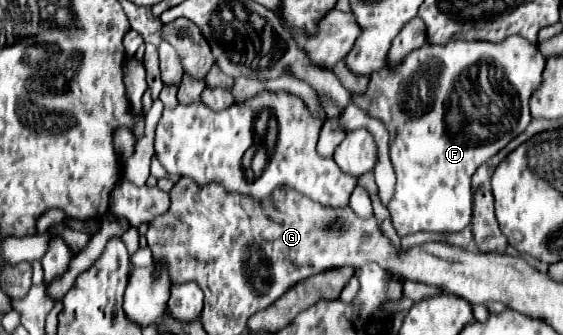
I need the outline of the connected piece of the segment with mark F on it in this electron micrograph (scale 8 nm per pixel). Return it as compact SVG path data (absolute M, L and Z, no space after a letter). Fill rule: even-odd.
M511 35L501 43L489 43L489 41L451 41L447 45L423 45L423 49L413 51L403 65L399 65L397 69L389 69L383 67L381 71L371 75L369 81L369 89L365 95L353 95L353 103L359 105L367 115L383 121L383 125L389 131L391 137L391 161L397 173L397 185L395 185L395 193L393 199L389 201L389 211L391 211L391 219L393 219L393 227L397 229L399 235L409 235L409 233L417 233L417 231L435 231L435 233L447 233L447 231L461 231L469 221L471 221L471 175L475 173L475 169L479 165L483 165L487 159L491 159L497 151L501 151L509 141L513 141L519 133L523 133L523 129L527 129L529 121L531 121L531 113L529 113L529 99L535 93L535 89L543 83L543 69L545 69L545 57L539 53L535 43L529 43L527 39L519 37L519 35ZM487 67L487 93L479 87L477 75L479 69ZM461 81L471 81L471 113L463 107L461 99L463 99L463 89L461 89Z

